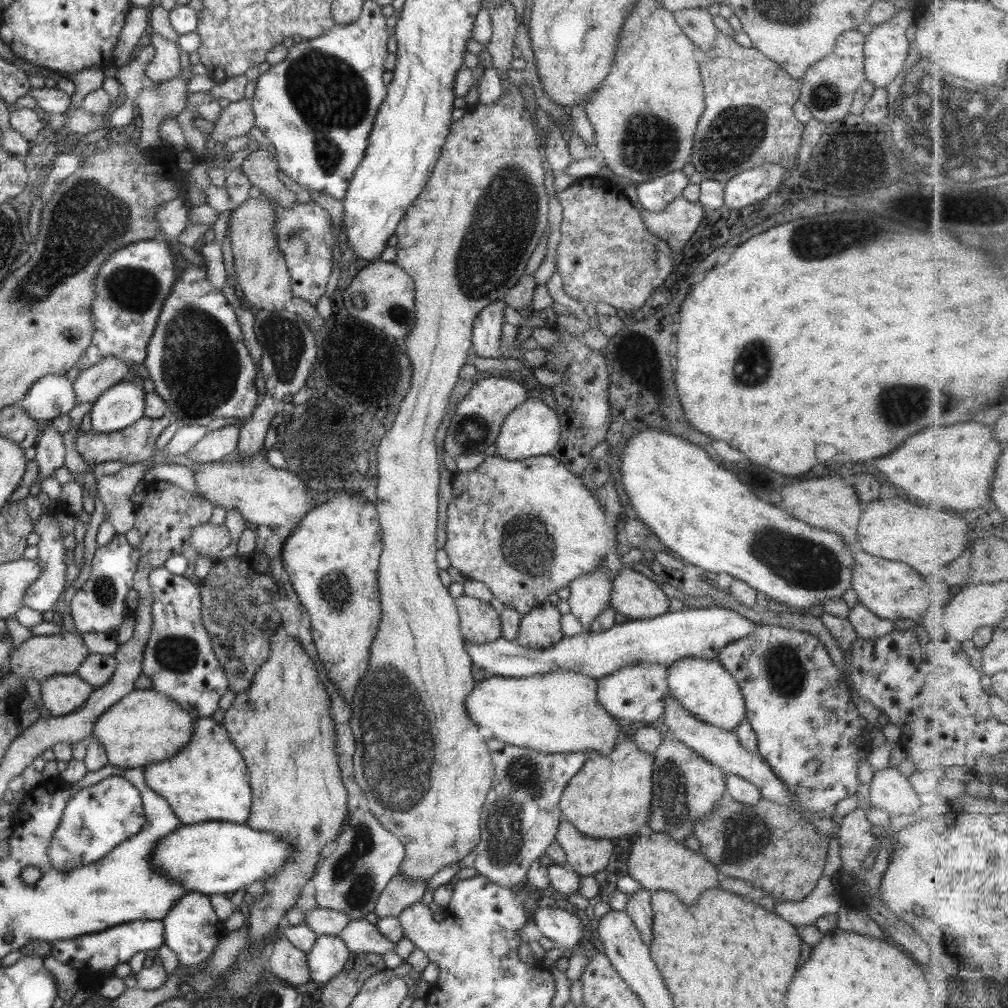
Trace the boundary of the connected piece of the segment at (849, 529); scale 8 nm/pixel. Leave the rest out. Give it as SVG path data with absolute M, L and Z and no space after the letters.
M812 478L782 488L782 502L784 502L784 510L790 512L794 518L810 526L818 526L820 530L836 532L849 547L854 549L857 547L858 524L862 517L862 510L852 486L846 486L844 482L840 484L834 478Z

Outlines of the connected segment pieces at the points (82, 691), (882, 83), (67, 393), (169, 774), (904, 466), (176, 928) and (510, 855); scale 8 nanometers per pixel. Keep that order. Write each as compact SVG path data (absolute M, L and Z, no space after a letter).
M76 673L48 676L40 685L42 702L52 716L67 716L75 712L95 689Z
M903 1L896 15L890 20L873 27L872 32L865 36L865 78L874 84L876 89L886 88L886 85L889 85L904 67L912 41L911 31L915 22L913 11L914 6L908 5Z
M48 374L36 382L22 402L30 417L43 424L60 415L68 415L76 405L73 381L56 374Z
M212 717L196 718L194 735L191 740L173 758L154 762L145 767L145 782L154 793L164 797L170 808L176 813L181 824L222 821L238 824L246 823L251 812L252 792L247 766L236 746L231 742L227 729L217 724Z
M975 421L954 426L934 426L910 436L890 456L878 458L878 470L896 486L924 502L946 504L956 510L986 506L992 496L992 482L1002 456L1002 446L993 425Z
M188 892L170 908L170 912L163 918L164 944L174 950L181 964L196 967L206 961L224 935L224 924L213 909L209 895L200 892Z
M495 739L487 740L488 751L494 765L493 784L482 809L480 843L468 857L461 860L463 868L474 868L478 875L503 887L522 889L526 886L528 868L545 854L549 845L555 842L559 822L563 818L560 810L562 793L569 781L582 769L586 752L543 754L525 747L506 745Z

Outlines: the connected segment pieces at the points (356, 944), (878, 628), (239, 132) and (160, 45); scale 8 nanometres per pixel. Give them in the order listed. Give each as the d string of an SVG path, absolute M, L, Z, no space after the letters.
M365 918L351 920L339 935L344 939L351 953L383 955L395 948L395 944L382 935L377 925L370 923Z
M860 602L850 611L849 621L852 623L858 636L868 638L880 638L882 635L890 634L900 625L876 616Z
M244 98L238 102L231 102L222 109L218 120L215 121L212 134L213 143L218 144L237 136L248 136L248 132L255 125L256 116L251 100Z
M154 34L150 43L155 47L154 58L146 67L145 73L150 80L160 82L170 80L180 74L180 54L177 42L170 42Z

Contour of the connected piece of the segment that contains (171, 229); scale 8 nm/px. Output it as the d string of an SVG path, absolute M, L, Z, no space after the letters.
M184 196L174 198L174 200L166 202L166 204L160 204L158 210L156 210L156 219L158 219L161 230L165 234L162 239L173 248L181 244L178 237L189 226L188 212L191 207L189 197Z

